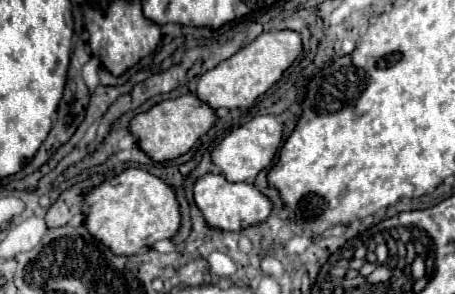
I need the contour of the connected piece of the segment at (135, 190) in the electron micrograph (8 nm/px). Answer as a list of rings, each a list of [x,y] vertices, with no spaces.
[[[127,169],[115,179],[89,191],[85,215],[89,233],[105,243],[113,253],[127,257],[137,255],[155,241],[171,239],[181,227],[181,211],[173,187],[161,177],[155,177],[143,169]]]

